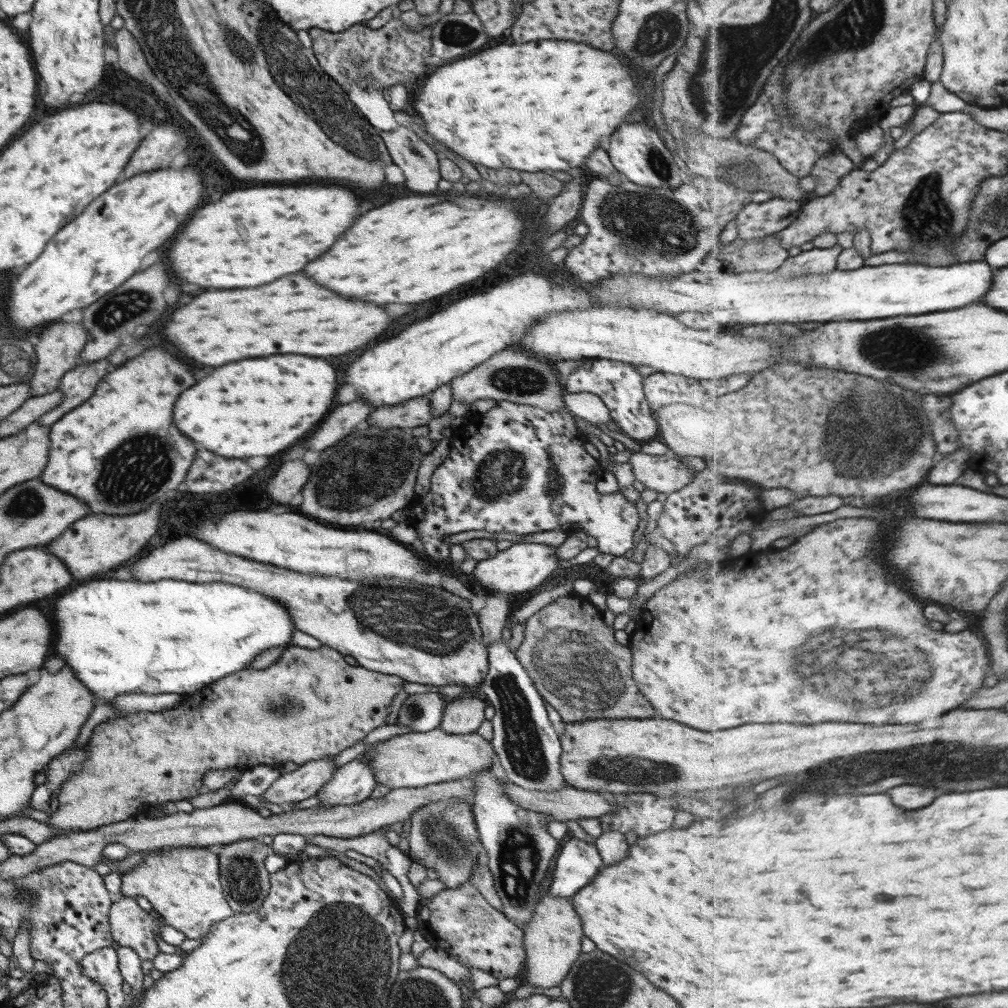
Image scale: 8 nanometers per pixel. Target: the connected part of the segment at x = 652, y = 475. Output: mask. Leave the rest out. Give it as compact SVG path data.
M642 451L632 453L629 463L636 480L667 495L690 484L703 464L699 460L679 458L672 452L650 455Z

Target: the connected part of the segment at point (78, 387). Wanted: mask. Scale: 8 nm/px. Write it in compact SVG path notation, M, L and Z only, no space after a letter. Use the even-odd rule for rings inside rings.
M102 359L88 362L88 364L79 362L74 369L66 372L60 379L60 385L57 388L64 396L62 401L58 403L58 407L44 413L44 415L40 415L37 420L38 424L51 427L66 412L74 410L74 406L80 406L94 393L98 380L106 374L108 368L110 368L110 364Z

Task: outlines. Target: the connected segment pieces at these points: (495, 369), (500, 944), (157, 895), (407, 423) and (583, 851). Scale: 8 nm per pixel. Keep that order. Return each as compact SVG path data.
M514 347L493 354L470 372L451 379L450 388L452 388L452 398L466 404L490 398L490 400L540 407L547 411L558 409L568 411L564 402L567 391L560 386L558 380L559 373L552 362L540 360L534 354Z
M464 882L460 888L445 888L432 898L420 899L418 931L432 946L448 951L466 968L480 968L497 979L520 980L526 966L524 932L493 907L471 882Z
M184 845L148 853L142 863L121 875L121 883L122 896L144 896L168 926L192 940L202 939L214 923L235 915L222 890L218 854L210 847Z
M420 396L412 398L404 404L398 406L382 406L376 408L368 415L369 426L378 426L378 428L398 428L413 429L416 426L424 426L432 419L430 412L430 396Z
M570 834L562 841L547 894L553 898L571 897L598 874L602 864L602 857L595 844Z

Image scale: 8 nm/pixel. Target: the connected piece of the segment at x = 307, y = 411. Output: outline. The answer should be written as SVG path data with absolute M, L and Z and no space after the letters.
M298 354L248 358L240 362L230 362L226 366L218 366L198 384L184 390L178 402L174 404L172 418L182 434L186 434L192 442L200 444L204 450L210 450L222 458L272 456L304 438L322 420L322 416L330 410L336 388L336 370L332 368L332 364L324 360Z

